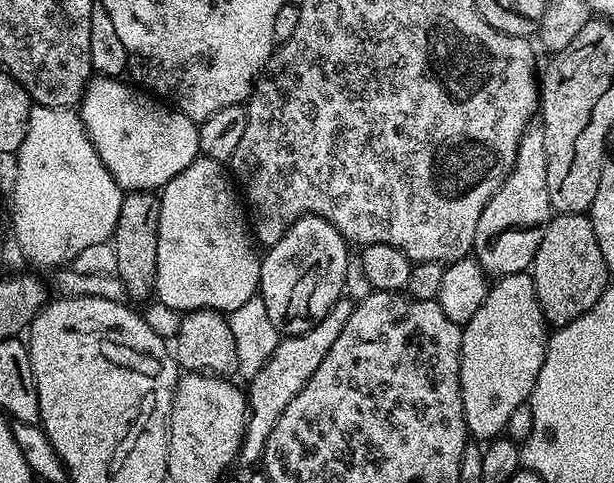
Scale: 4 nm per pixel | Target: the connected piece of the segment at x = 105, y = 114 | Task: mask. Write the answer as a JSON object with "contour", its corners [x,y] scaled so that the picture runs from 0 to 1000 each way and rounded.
{"contour":[[[151,157],[137,184],[137,199],[130,205],[127,232],[134,255],[143,273],[143,286],[153,296],[166,337],[186,362],[186,371],[204,395],[261,395],[309,337],[316,337],[327,323],[326,263],[301,234],[285,222],[275,222],[265,207],[230,188],[200,176],[200,166],[186,159]]]}

